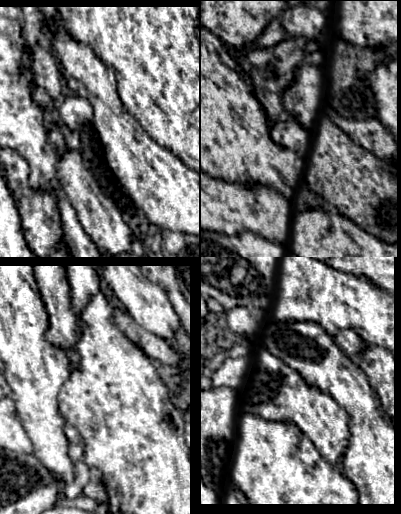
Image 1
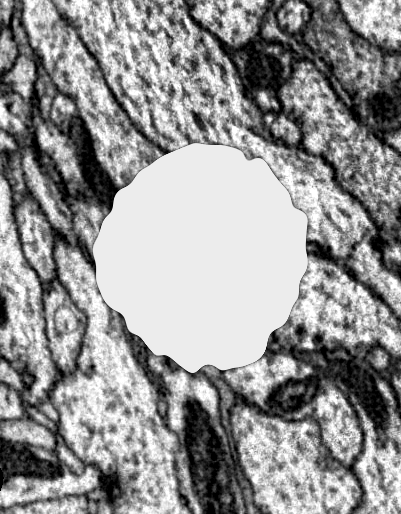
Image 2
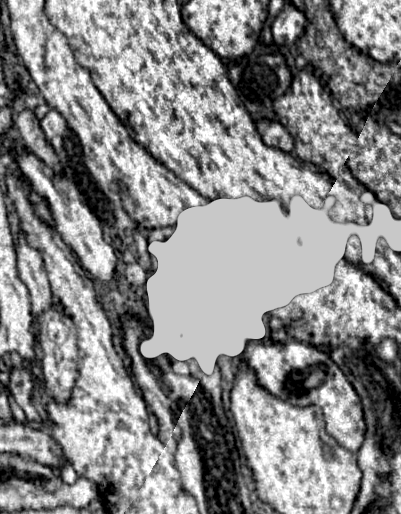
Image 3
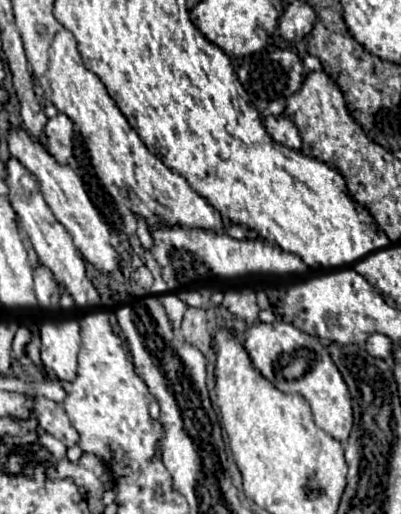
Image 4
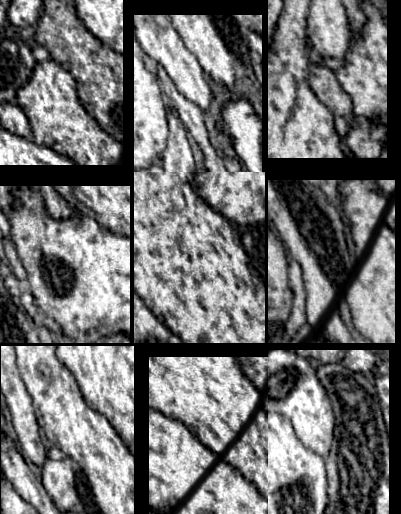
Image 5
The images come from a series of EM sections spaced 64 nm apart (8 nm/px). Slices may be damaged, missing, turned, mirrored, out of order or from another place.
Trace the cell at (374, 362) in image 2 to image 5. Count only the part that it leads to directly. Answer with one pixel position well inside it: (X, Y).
(362, 359)

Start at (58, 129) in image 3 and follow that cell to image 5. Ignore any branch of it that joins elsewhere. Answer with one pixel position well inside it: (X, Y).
(58, 480)

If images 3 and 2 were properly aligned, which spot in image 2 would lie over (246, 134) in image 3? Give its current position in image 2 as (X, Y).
(252, 123)

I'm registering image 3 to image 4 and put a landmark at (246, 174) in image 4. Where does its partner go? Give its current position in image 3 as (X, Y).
(237, 172)

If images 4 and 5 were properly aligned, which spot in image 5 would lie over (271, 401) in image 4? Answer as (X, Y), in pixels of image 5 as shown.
(390, 250)

